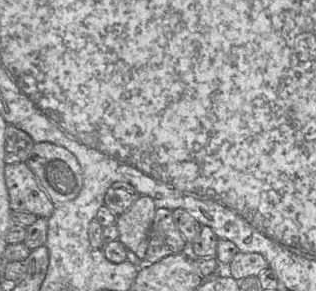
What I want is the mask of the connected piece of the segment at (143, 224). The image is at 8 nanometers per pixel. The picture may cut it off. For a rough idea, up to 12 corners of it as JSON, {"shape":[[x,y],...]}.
{"shape":[[140,195],[116,217],[118,240],[141,260],[155,211]]}

